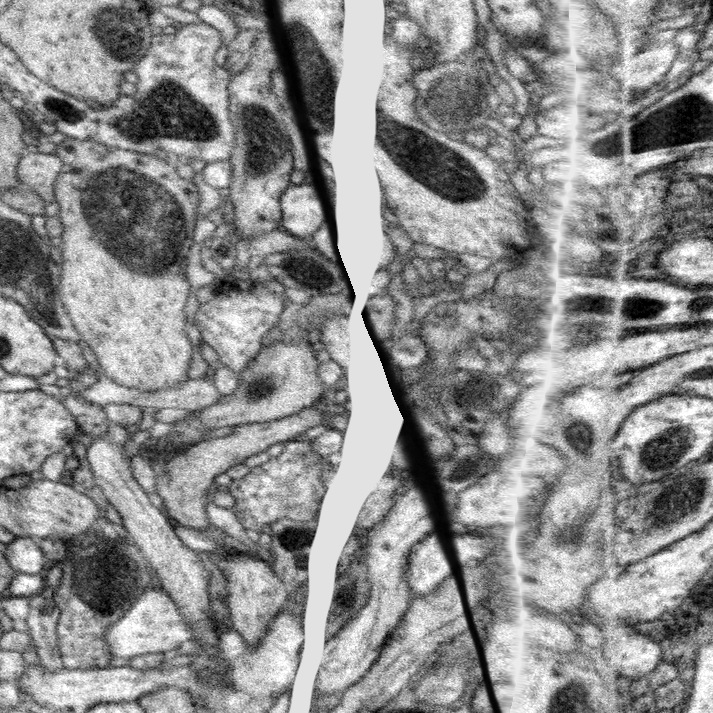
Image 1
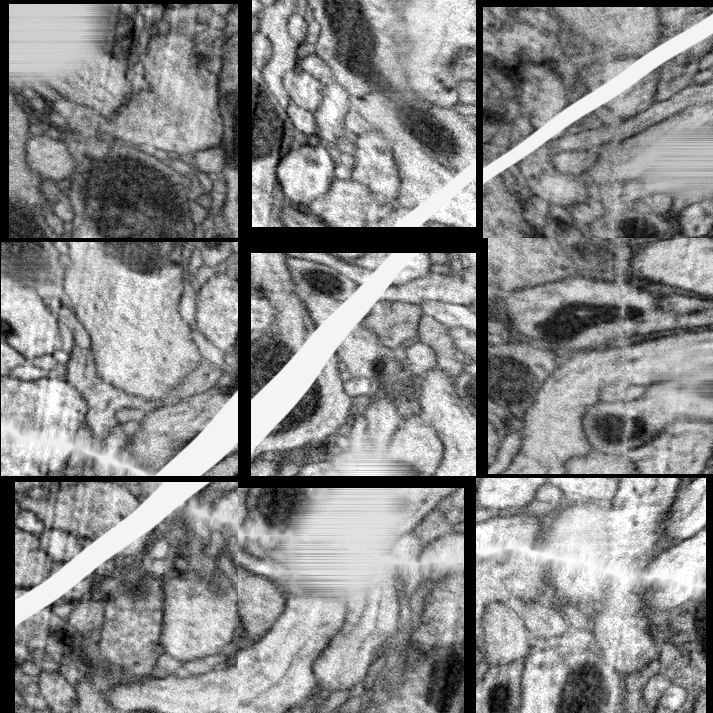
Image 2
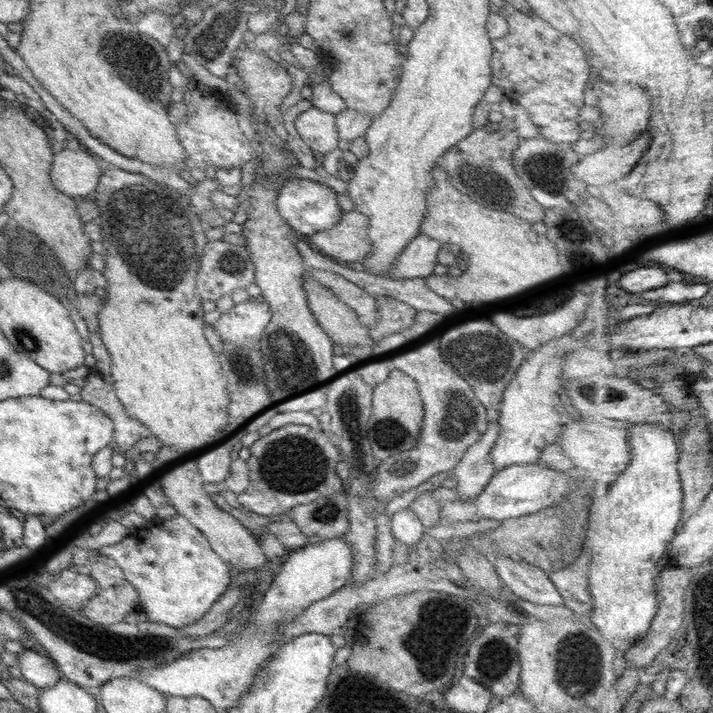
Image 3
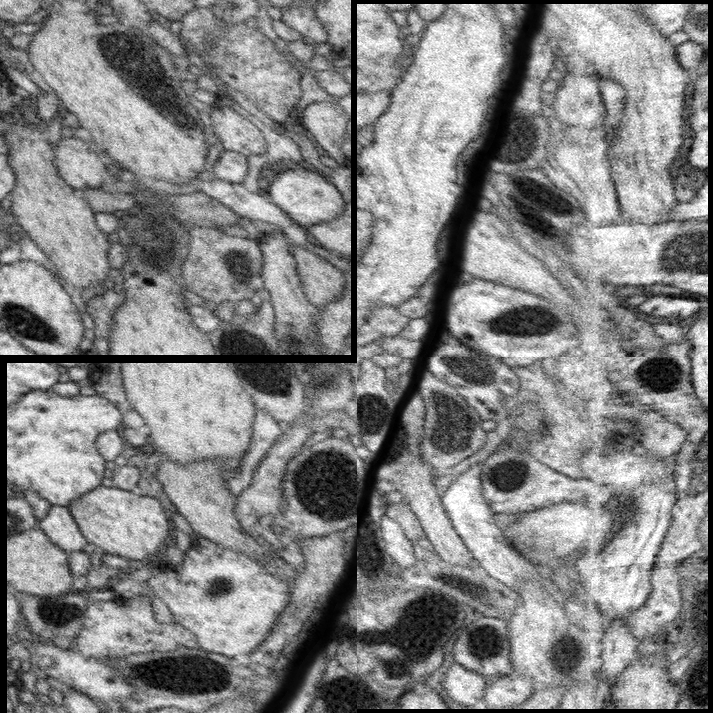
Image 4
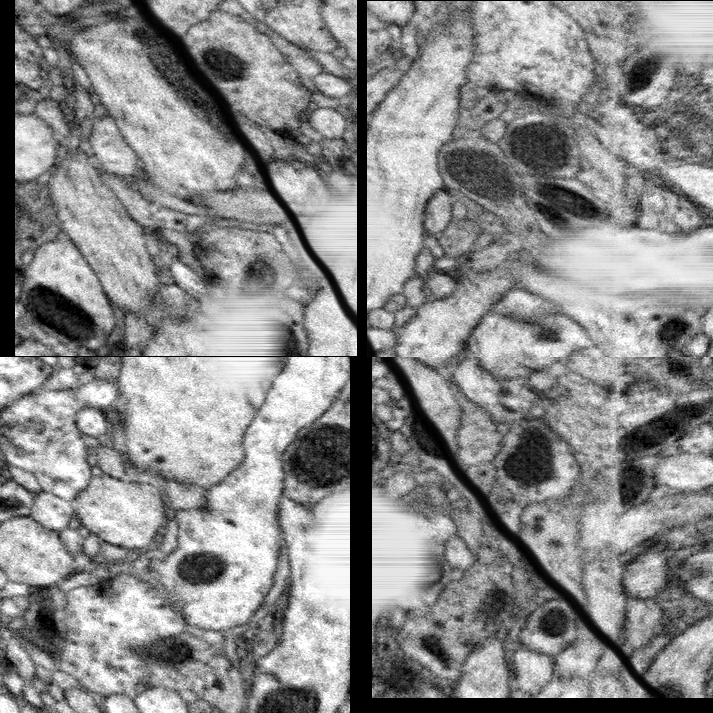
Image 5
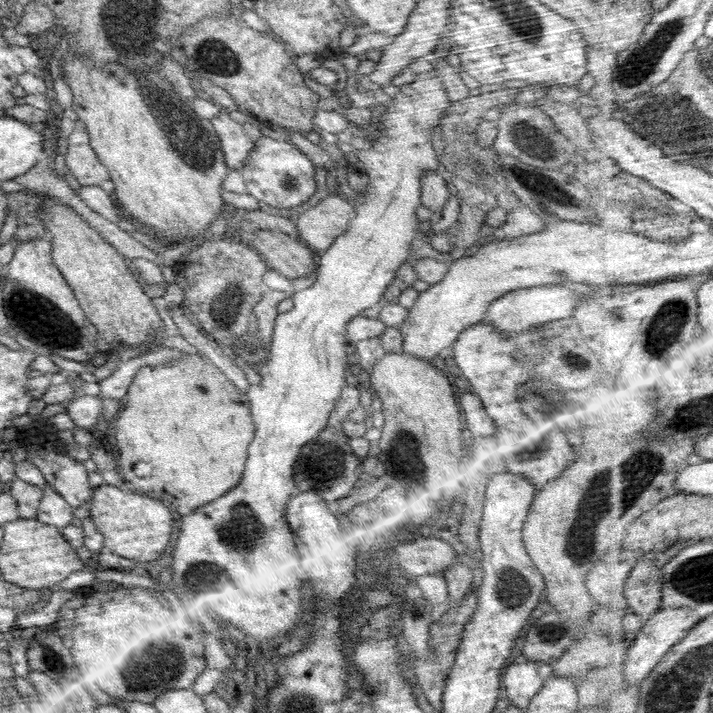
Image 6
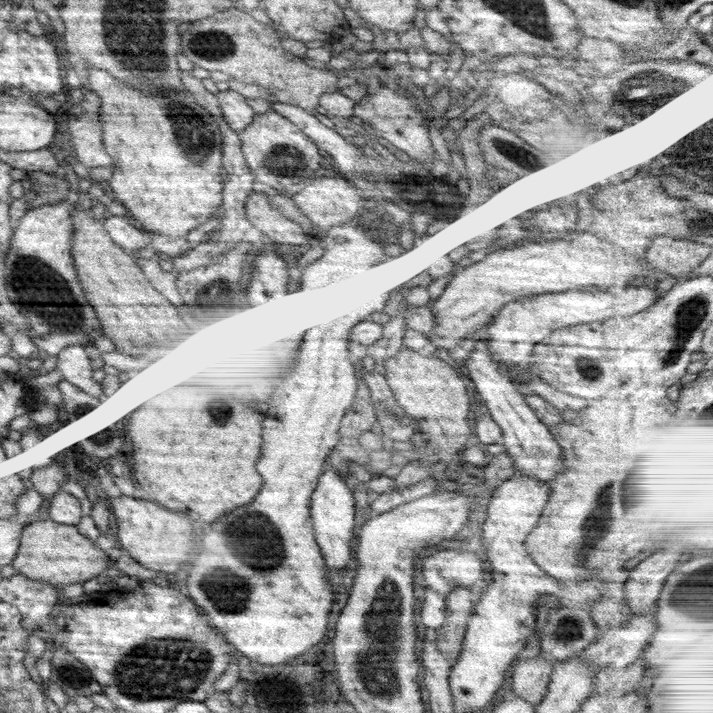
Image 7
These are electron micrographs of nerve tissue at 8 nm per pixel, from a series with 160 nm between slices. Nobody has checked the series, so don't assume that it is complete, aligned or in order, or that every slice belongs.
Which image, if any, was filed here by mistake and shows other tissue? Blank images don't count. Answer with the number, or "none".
none

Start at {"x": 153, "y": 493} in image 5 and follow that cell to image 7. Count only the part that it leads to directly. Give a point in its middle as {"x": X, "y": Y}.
{"x": 153, "y": 540}

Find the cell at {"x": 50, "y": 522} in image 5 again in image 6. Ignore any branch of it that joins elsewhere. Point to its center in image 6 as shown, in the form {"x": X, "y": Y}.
{"x": 54, "y": 511}

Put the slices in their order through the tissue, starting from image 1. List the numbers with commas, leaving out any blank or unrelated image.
1, 2, 3, 4, 5, 6, 7

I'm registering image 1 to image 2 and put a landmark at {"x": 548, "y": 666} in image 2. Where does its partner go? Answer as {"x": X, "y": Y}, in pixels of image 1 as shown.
{"x": 545, "y": 651}

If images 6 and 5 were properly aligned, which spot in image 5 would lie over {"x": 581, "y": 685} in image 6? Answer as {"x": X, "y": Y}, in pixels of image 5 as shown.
{"x": 602, "y": 665}

